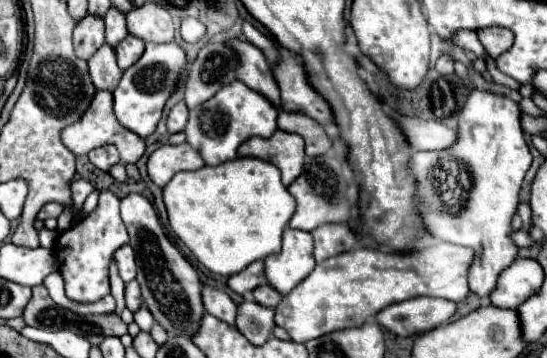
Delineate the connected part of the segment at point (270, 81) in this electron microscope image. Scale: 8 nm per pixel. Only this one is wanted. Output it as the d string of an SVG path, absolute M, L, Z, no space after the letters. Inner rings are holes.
M232 39L230 43L236 47L236 51L240 51L240 81L264 95L276 109L280 109L280 87L264 53L242 39Z

